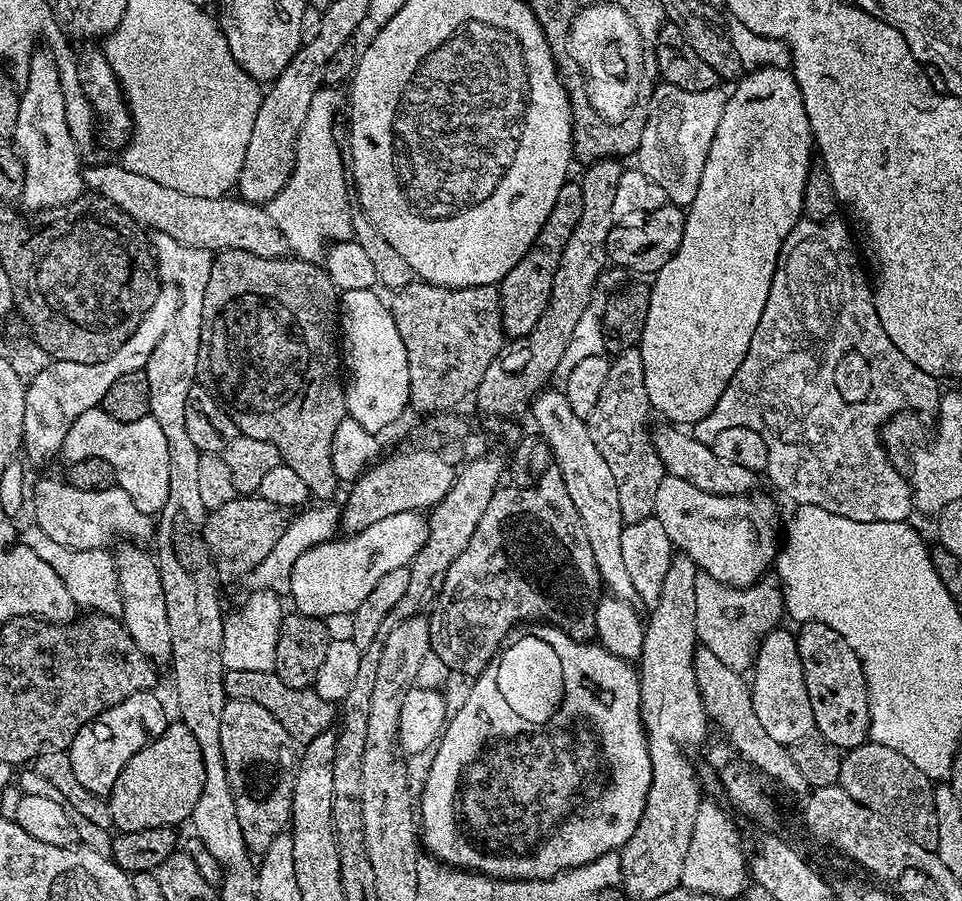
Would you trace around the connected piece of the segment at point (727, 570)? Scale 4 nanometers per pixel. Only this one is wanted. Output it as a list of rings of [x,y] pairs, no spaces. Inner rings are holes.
[[[665,475],[664,481],[658,486],[658,498],[654,498],[654,515],[658,522],[662,522],[662,527],[673,545],[681,553],[689,556],[703,575],[712,576],[718,582],[730,584],[733,588],[747,588],[773,567],[778,555],[776,531],[779,528],[781,531],[782,528],[782,520],[780,524],[775,502],[768,496],[756,495],[723,496],[698,490],[698,486],[690,486],[690,482],[677,476]]]

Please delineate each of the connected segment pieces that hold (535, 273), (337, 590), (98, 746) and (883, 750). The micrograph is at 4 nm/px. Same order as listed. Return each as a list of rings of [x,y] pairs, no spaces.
[[[565,182],[562,190],[558,190],[558,202],[554,210],[550,210],[550,218],[546,218],[542,230],[536,235],[536,243],[499,282],[505,337],[525,336],[538,326],[538,318],[542,318],[542,313],[546,311],[546,302],[550,302],[550,290],[554,273],[558,271],[558,262],[562,262],[562,250],[570,234],[574,234],[578,218],[582,218],[582,190],[579,183]]]
[[[403,512],[374,526],[366,526],[360,532],[345,535],[345,540],[333,538],[306,550],[298,562],[294,562],[290,597],[296,603],[295,611],[302,616],[329,618],[356,612],[358,606],[374,590],[374,582],[390,570],[405,568],[422,550],[428,537],[428,521],[419,512]]]
[[[152,690],[130,694],[130,698],[118,702],[118,706],[110,706],[99,712],[89,724],[78,730],[67,753],[78,782],[82,782],[86,790],[107,797],[114,782],[118,782],[118,774],[122,774],[122,766],[126,766],[126,762],[130,762],[130,758],[134,758],[138,750],[146,747],[149,740],[164,733],[170,723],[170,717],[164,713],[164,704],[156,694]]]
[[[865,742],[857,748],[849,748],[842,756],[840,771],[840,787],[854,798],[854,802],[862,802],[866,810],[874,810],[890,826],[897,828],[906,838],[918,842],[918,846],[926,846],[926,850],[934,852],[938,846],[938,810],[934,810],[934,794],[936,789],[910,758],[898,754],[898,750],[890,750],[890,746],[882,746]]]

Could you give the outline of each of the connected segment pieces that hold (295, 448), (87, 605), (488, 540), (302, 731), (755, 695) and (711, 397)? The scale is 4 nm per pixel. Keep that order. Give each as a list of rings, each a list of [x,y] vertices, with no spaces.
[[[225,248],[213,255],[206,298],[202,298],[198,372],[203,387],[223,404],[236,423],[239,435],[278,446],[282,463],[301,476],[309,493],[320,502],[335,497],[332,495],[338,481],[332,461],[332,443],[338,426],[348,416],[337,332],[338,290],[319,263],[292,254],[262,258],[233,248]]]
[[[34,522],[22,532],[22,542],[42,558],[62,578],[62,582],[70,590],[70,598],[77,606],[84,610],[91,610],[96,614],[119,617],[124,610],[120,600],[120,583],[116,573],[116,561],[111,551],[102,548],[67,548],[62,542],[54,542]]]
[[[549,466],[539,476],[536,483],[529,484],[527,488],[504,487],[497,487],[494,498],[490,498],[486,511],[478,522],[478,530],[474,530],[474,538],[470,538],[470,546],[466,546],[466,550],[462,550],[462,554],[458,554],[458,558],[454,558],[454,562],[446,574],[446,582],[442,582],[440,599],[434,608],[437,618],[444,620],[441,622],[440,628],[438,624],[438,641],[435,643],[434,650],[442,658],[442,662],[446,662],[446,666],[453,673],[461,672],[462,675],[468,676],[467,678],[479,676],[488,667],[501,649],[502,643],[500,644],[500,642],[504,636],[514,624],[522,620],[530,618],[548,620],[544,622],[561,628],[567,636],[572,636],[581,642],[587,641],[590,636],[590,630],[595,629],[596,604],[602,597],[602,581],[594,562],[594,550],[590,550],[590,538],[586,538],[586,526],[582,526],[582,518],[578,518],[578,510],[574,510],[574,502],[570,499],[568,491],[566,491],[566,482],[562,480],[560,469],[555,466]]]
[[[227,670],[224,674],[224,694],[229,700],[258,702],[258,706],[266,706],[266,710],[270,710],[270,714],[282,722],[286,734],[290,734],[292,741],[300,746],[309,744],[318,738],[318,734],[329,731],[338,720],[338,708],[333,701],[318,695],[315,687],[286,686],[275,670]]]
[[[773,630],[761,640],[754,657],[750,687],[754,714],[758,714],[766,734],[770,734],[770,738],[778,742],[790,745],[813,731],[814,714],[810,710],[810,694],[806,694],[806,682],[802,674],[802,662],[798,658],[796,637],[791,631],[780,631]]]
[[[758,68],[741,75],[736,89],[731,89],[728,104],[722,114],[722,122],[714,134],[714,142],[710,146],[710,154],[706,158],[706,166],[702,170],[702,182],[698,186],[698,194],[694,202],[687,209],[684,222],[684,237],[682,246],[662,266],[660,272],[655,273],[650,287],[650,310],[646,314],[646,326],[638,345],[644,369],[646,370],[646,388],[648,400],[653,409],[656,408],[665,416],[665,421],[676,426],[688,426],[684,424],[696,424],[699,420],[708,420],[716,407],[718,398],[722,398],[722,390],[734,378],[738,366],[742,366],[742,358],[746,358],[746,350],[750,350],[750,338],[754,330],[758,330],[758,322],[762,318],[762,310],[766,310],[766,298],[770,294],[772,279],[776,273],[776,263],[780,257],[780,251],[784,240],[794,230],[794,226],[802,218],[804,210],[804,187],[808,170],[813,163],[814,141],[812,139],[812,127],[806,114],[806,106],[802,102],[802,90],[798,86],[796,77],[788,68]]]

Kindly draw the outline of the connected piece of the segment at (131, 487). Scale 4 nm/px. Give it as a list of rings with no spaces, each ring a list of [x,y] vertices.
[[[91,408],[79,415],[70,426],[62,449],[67,461],[98,457],[109,462],[116,472],[117,487],[126,490],[138,510],[154,516],[166,504],[170,484],[169,447],[158,420],[149,414],[136,422],[118,422],[102,408]]]

